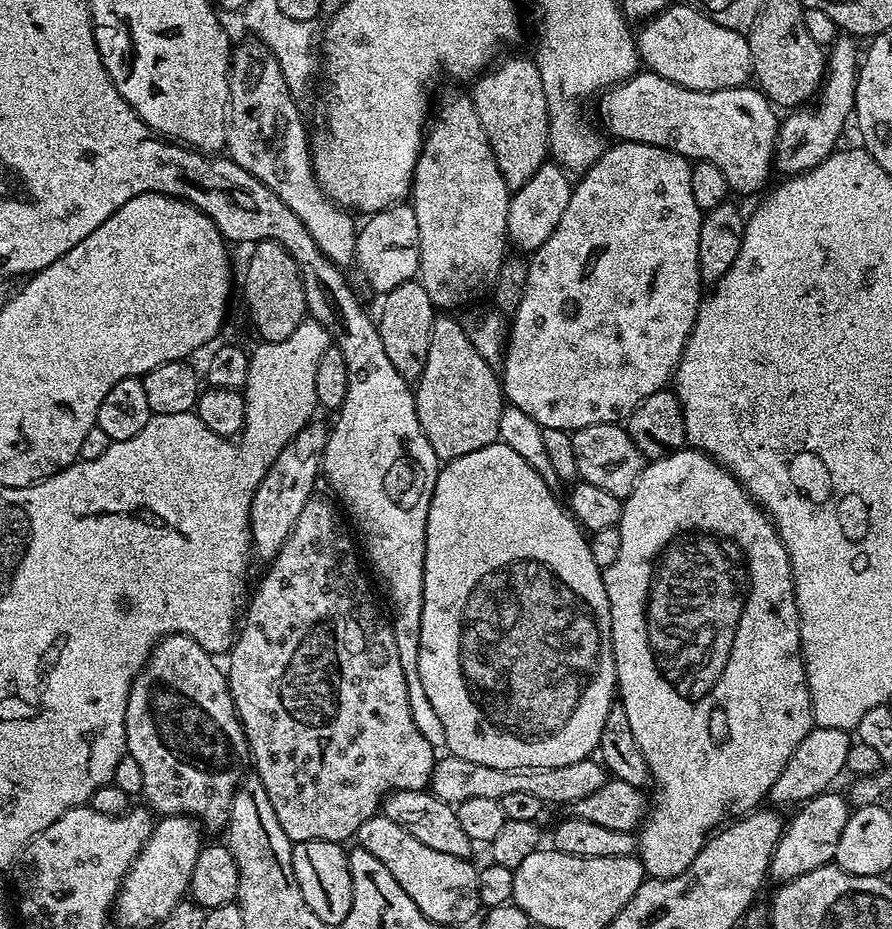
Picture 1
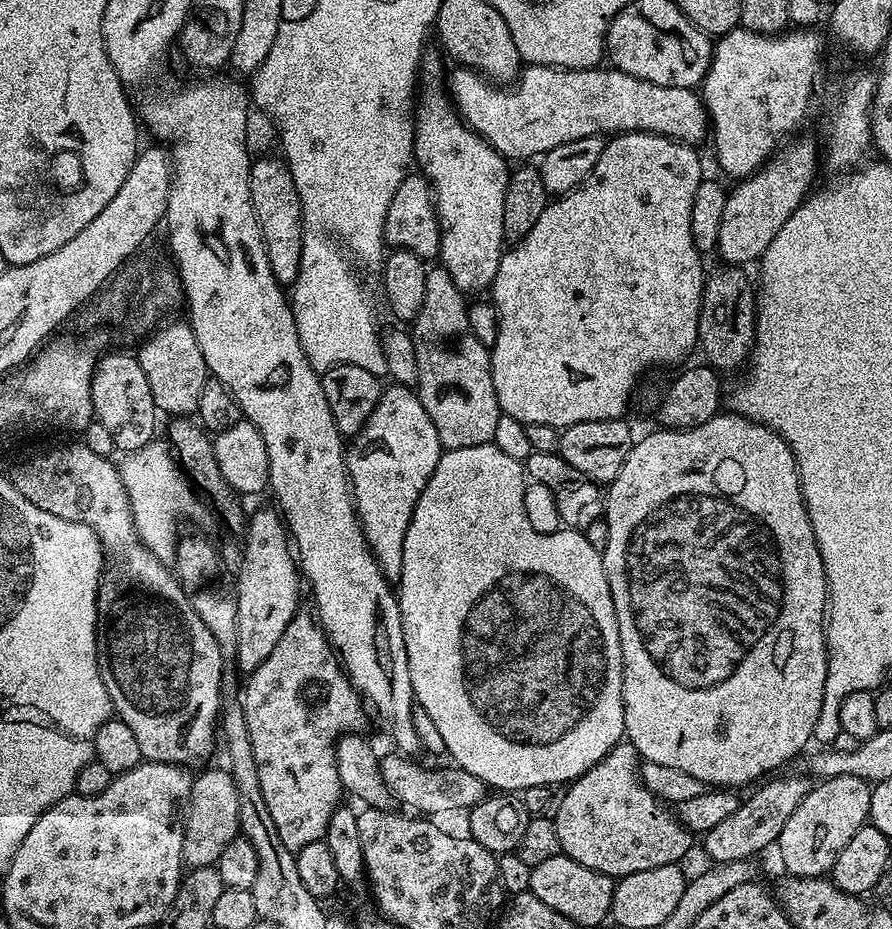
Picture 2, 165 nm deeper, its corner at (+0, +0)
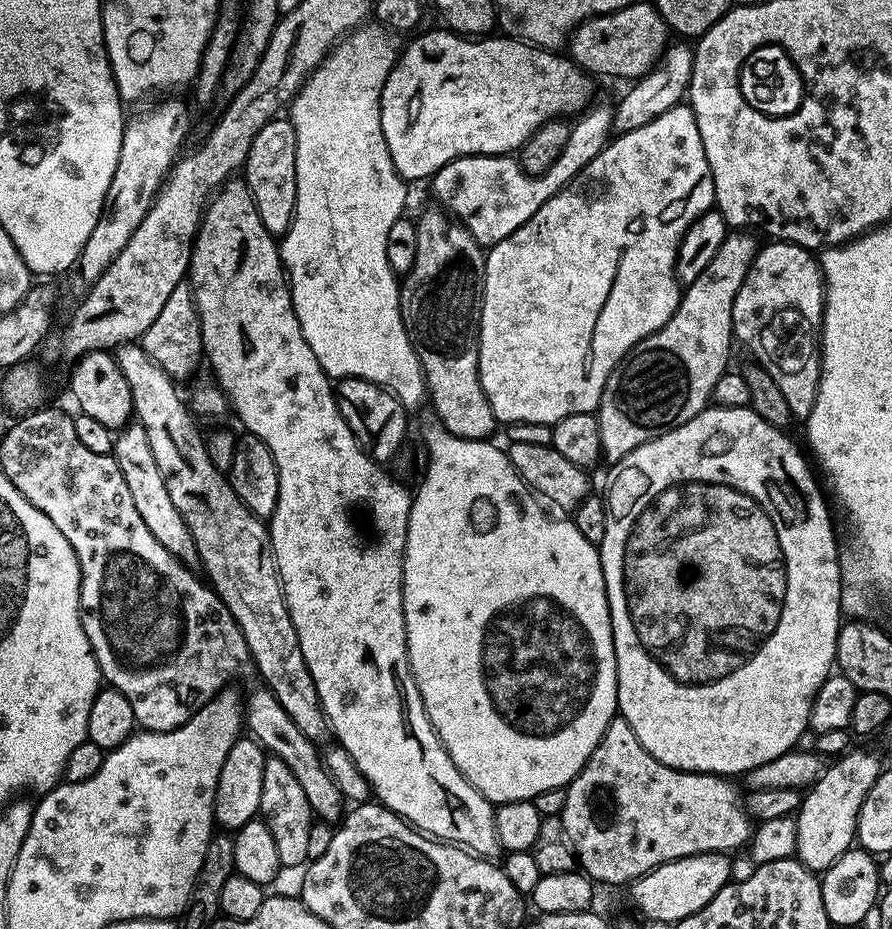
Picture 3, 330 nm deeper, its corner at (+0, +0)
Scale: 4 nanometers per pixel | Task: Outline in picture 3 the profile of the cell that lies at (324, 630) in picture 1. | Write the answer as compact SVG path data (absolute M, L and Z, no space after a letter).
M269 755L264 762L259 815L270 830L270 835L274 837L281 865L285 869L296 867L299 869L308 860L310 830L314 823L312 807L298 778L294 778L294 774L288 769L286 762L282 762L274 755Z

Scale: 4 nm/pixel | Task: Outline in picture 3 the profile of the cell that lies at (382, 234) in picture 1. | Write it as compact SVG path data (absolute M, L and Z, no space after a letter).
M598 104L589 107L572 124L572 133L562 154L558 154L558 162L554 162L542 172L528 172L512 154L463 156L446 162L446 166L439 168L430 177L432 192L440 199L439 207L451 213L466 230L470 230L481 248L487 250L502 242L502 238L514 234L518 226L530 222L530 218L534 218L534 214L538 214L538 210L542 210L542 206L550 202L550 198L554 198L558 190L565 188L607 146L614 132L613 109L609 105L607 108L604 104Z

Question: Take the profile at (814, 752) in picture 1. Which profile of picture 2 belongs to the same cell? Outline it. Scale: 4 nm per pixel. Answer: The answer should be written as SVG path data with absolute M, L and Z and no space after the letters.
M804 775L805 777L779 776L765 779L755 789L757 792L749 800L747 797L738 810L734 810L734 814L730 814L730 818L718 822L718 826L714 826L714 830L703 833L704 852L709 856L707 858L709 861L721 864L735 860L752 860L763 848L768 848L771 844L773 847L779 841L782 826L786 826L790 814L794 814L794 810L798 810L798 802L802 802L802 798L806 798L810 787L807 775Z

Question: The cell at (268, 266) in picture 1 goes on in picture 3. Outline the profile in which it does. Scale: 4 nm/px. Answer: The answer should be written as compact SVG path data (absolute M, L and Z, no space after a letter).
M277 118L266 122L258 134L254 134L254 142L250 142L250 154L242 169L242 179L248 185L254 198L254 206L258 210L258 218L262 218L262 226L270 235L280 238L292 224L292 215L296 213L296 147L298 138L294 134L291 119Z

